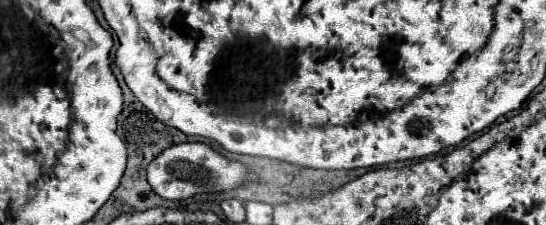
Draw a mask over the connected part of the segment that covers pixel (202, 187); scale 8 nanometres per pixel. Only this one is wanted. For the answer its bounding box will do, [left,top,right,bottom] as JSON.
[147,143,257,201]

